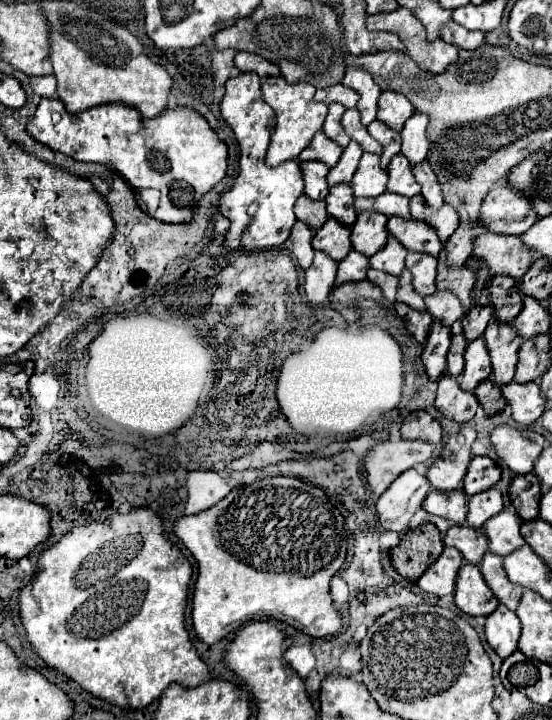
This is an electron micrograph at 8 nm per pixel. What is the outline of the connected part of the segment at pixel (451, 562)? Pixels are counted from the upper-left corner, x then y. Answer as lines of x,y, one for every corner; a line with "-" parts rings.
444,548
440,558
432,562
426,572
418,578
418,586
424,592
430,592
434,596
446,596
454,594
454,584
456,584
456,574
458,568
462,566
464,558
456,548

